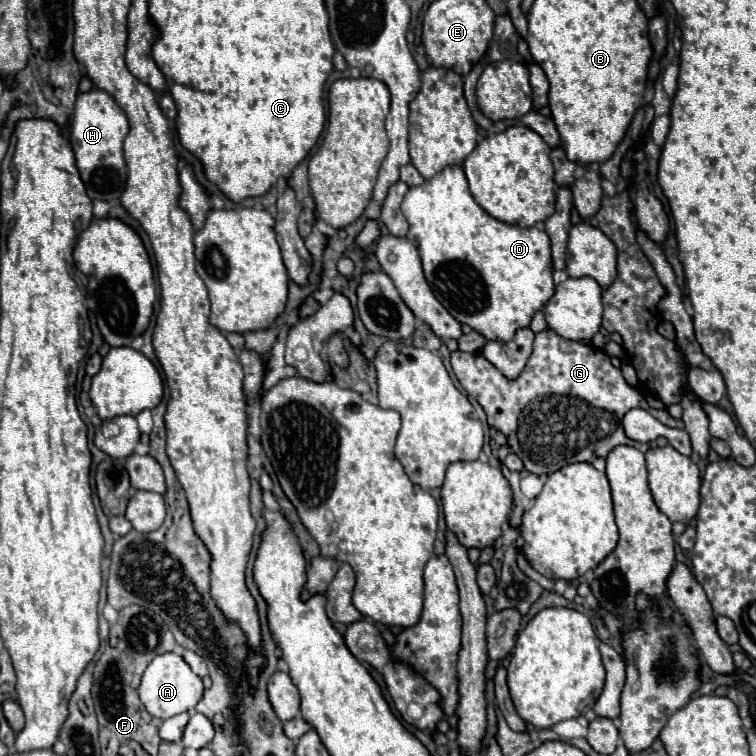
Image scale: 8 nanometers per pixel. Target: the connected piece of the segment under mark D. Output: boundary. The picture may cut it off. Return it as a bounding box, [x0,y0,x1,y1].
[402,166,554,340]

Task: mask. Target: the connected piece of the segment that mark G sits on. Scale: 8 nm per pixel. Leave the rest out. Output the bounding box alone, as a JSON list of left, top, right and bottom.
[452,328,684,476]

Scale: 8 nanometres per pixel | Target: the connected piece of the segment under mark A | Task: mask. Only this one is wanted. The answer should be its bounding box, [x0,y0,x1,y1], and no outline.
[138,652,202,718]

